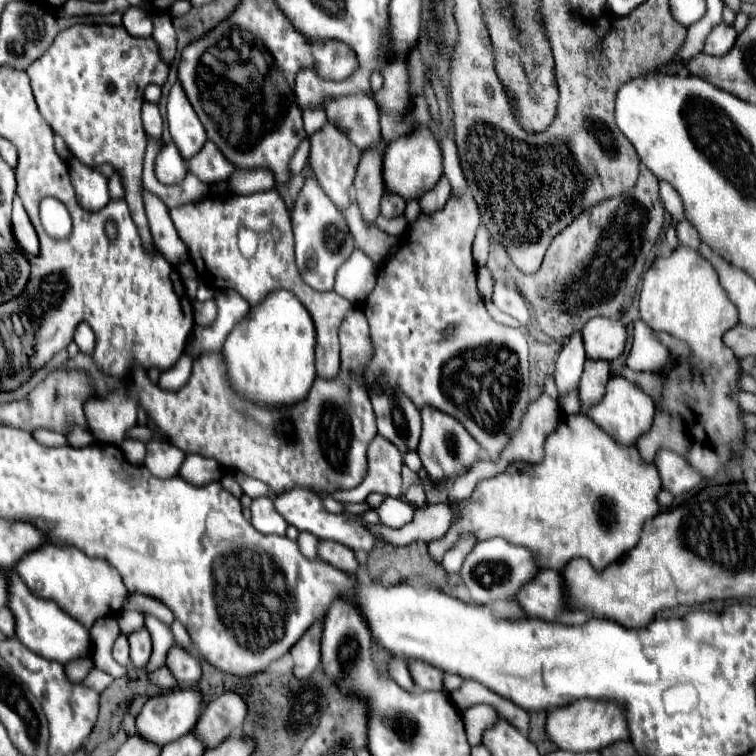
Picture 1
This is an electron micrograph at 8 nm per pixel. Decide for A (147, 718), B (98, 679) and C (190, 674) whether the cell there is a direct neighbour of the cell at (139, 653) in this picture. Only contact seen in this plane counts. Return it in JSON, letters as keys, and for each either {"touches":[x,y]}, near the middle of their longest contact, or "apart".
{"A":"apart","B":"apart","C":"apart"}

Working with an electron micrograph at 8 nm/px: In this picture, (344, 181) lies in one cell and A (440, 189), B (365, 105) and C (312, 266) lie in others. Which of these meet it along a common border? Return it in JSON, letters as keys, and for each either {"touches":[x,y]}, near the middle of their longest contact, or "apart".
{"A":"apart","B":{"touches":[345,135]},"C":{"touches":[325,192]}}

